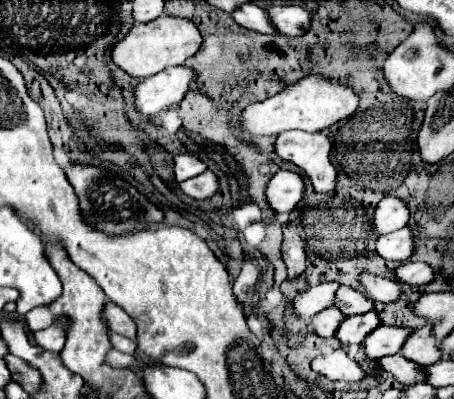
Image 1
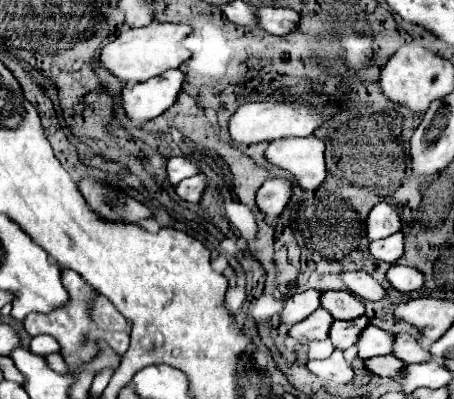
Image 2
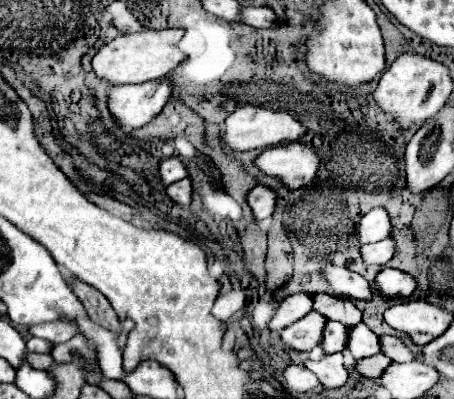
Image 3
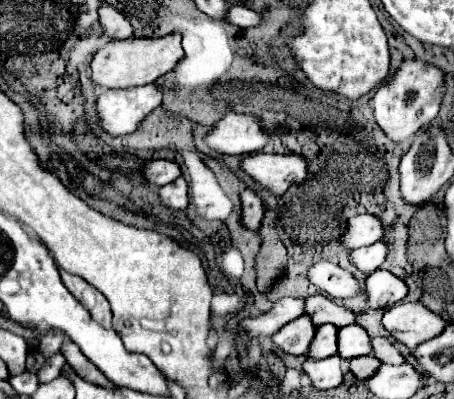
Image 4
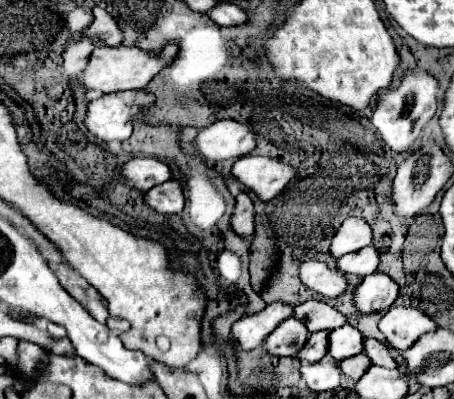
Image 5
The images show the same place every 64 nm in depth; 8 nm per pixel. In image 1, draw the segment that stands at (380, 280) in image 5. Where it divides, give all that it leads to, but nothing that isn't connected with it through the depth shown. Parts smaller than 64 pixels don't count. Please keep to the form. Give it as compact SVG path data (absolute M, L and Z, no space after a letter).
M404 262L396 268L396 278L404 284L428 284L434 280L434 270L426 262Z

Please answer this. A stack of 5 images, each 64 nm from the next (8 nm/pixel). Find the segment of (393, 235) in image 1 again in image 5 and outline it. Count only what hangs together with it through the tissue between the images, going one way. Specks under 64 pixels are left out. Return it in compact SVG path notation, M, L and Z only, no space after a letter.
M376 246L362 248L360 252L352 252L348 256L338 258L338 268L342 272L352 272L356 276L368 276L378 270L380 264L380 250Z

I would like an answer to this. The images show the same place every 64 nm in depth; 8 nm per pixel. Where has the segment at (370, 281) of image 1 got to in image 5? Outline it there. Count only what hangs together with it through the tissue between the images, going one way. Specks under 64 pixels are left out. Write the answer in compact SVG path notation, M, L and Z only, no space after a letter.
M318 260L304 262L300 266L300 278L308 288L328 298L336 298L348 288L348 278L344 276L344 272L336 272L336 268Z

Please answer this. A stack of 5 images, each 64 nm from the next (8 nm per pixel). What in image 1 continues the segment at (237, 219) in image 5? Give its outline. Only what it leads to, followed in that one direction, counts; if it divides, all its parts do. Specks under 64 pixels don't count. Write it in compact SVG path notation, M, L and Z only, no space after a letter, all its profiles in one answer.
M278 170L276 176L268 182L266 188L266 198L278 214L282 212L292 212L296 204L304 198L306 190L306 180L302 174L294 170Z

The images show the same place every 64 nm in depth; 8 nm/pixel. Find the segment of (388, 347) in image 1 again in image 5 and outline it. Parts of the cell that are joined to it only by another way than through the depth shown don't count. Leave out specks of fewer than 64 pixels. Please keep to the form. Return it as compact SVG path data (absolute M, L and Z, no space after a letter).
M344 324L342 328L332 330L328 340L330 340L328 354L338 362L364 352L364 336L358 328L354 328L350 324Z

